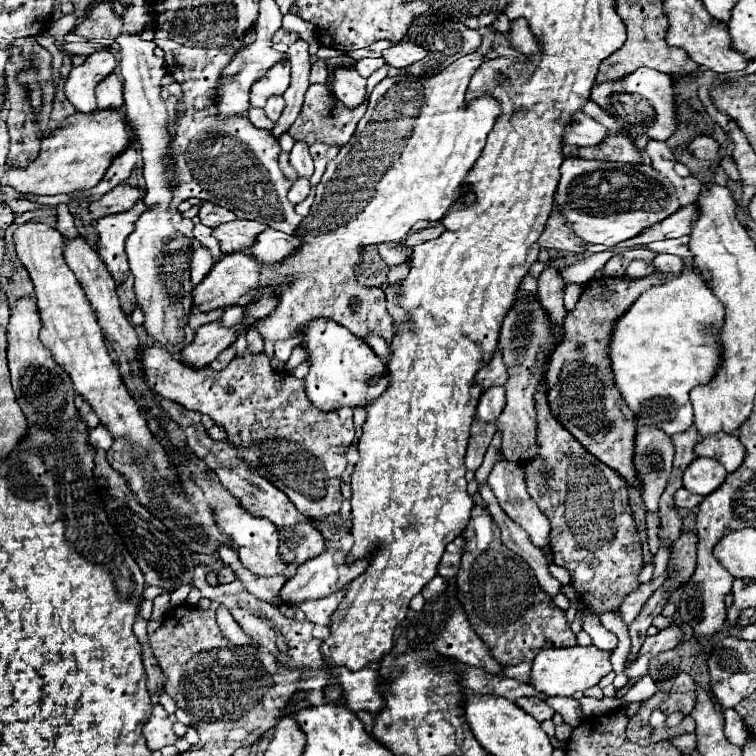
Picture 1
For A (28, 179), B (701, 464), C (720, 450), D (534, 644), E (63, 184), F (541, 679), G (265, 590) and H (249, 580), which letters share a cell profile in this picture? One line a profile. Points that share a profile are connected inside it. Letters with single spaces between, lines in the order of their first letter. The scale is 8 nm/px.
A E
B
C
D
F
G H

